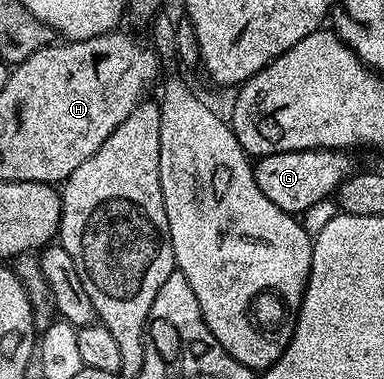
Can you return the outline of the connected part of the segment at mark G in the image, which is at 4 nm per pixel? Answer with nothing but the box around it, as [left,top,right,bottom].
[255,150,355,216]

